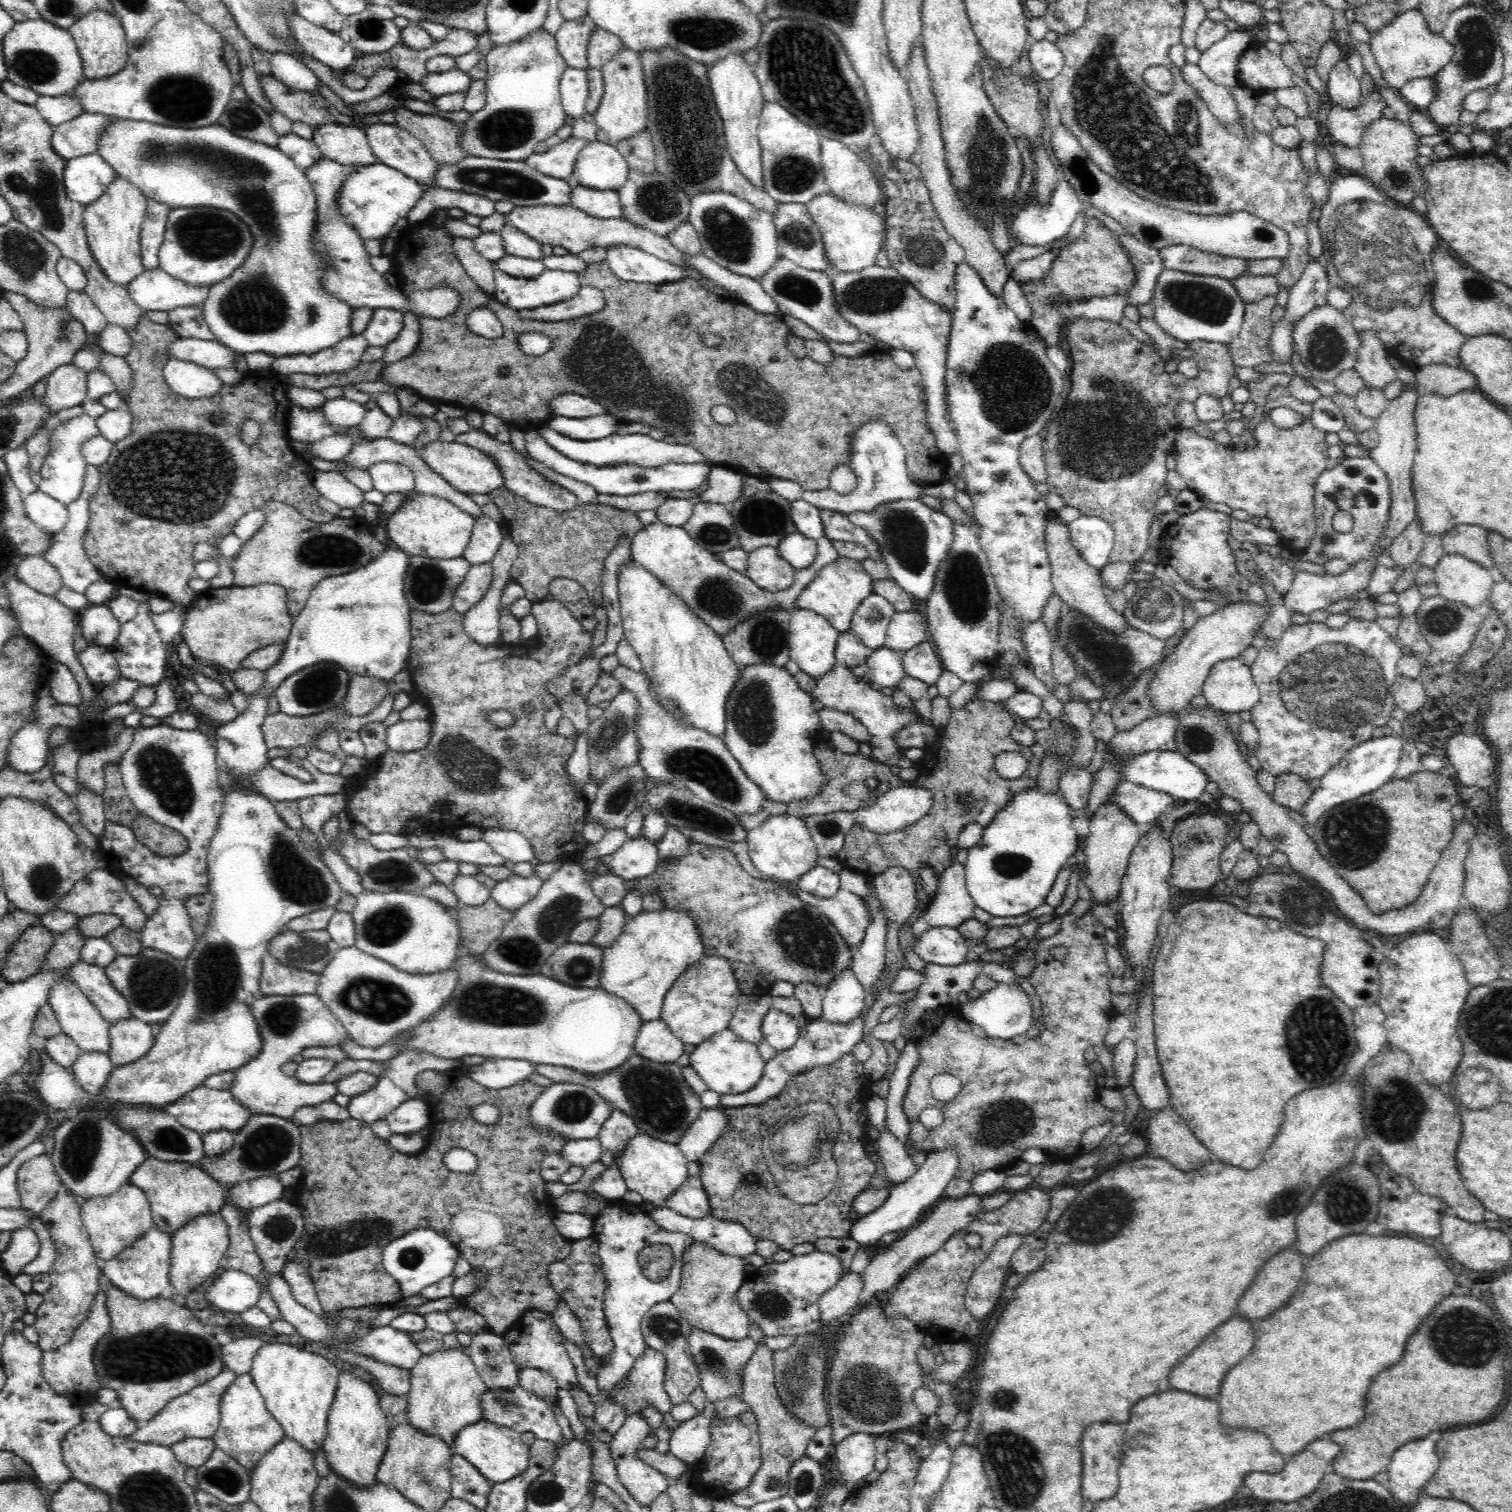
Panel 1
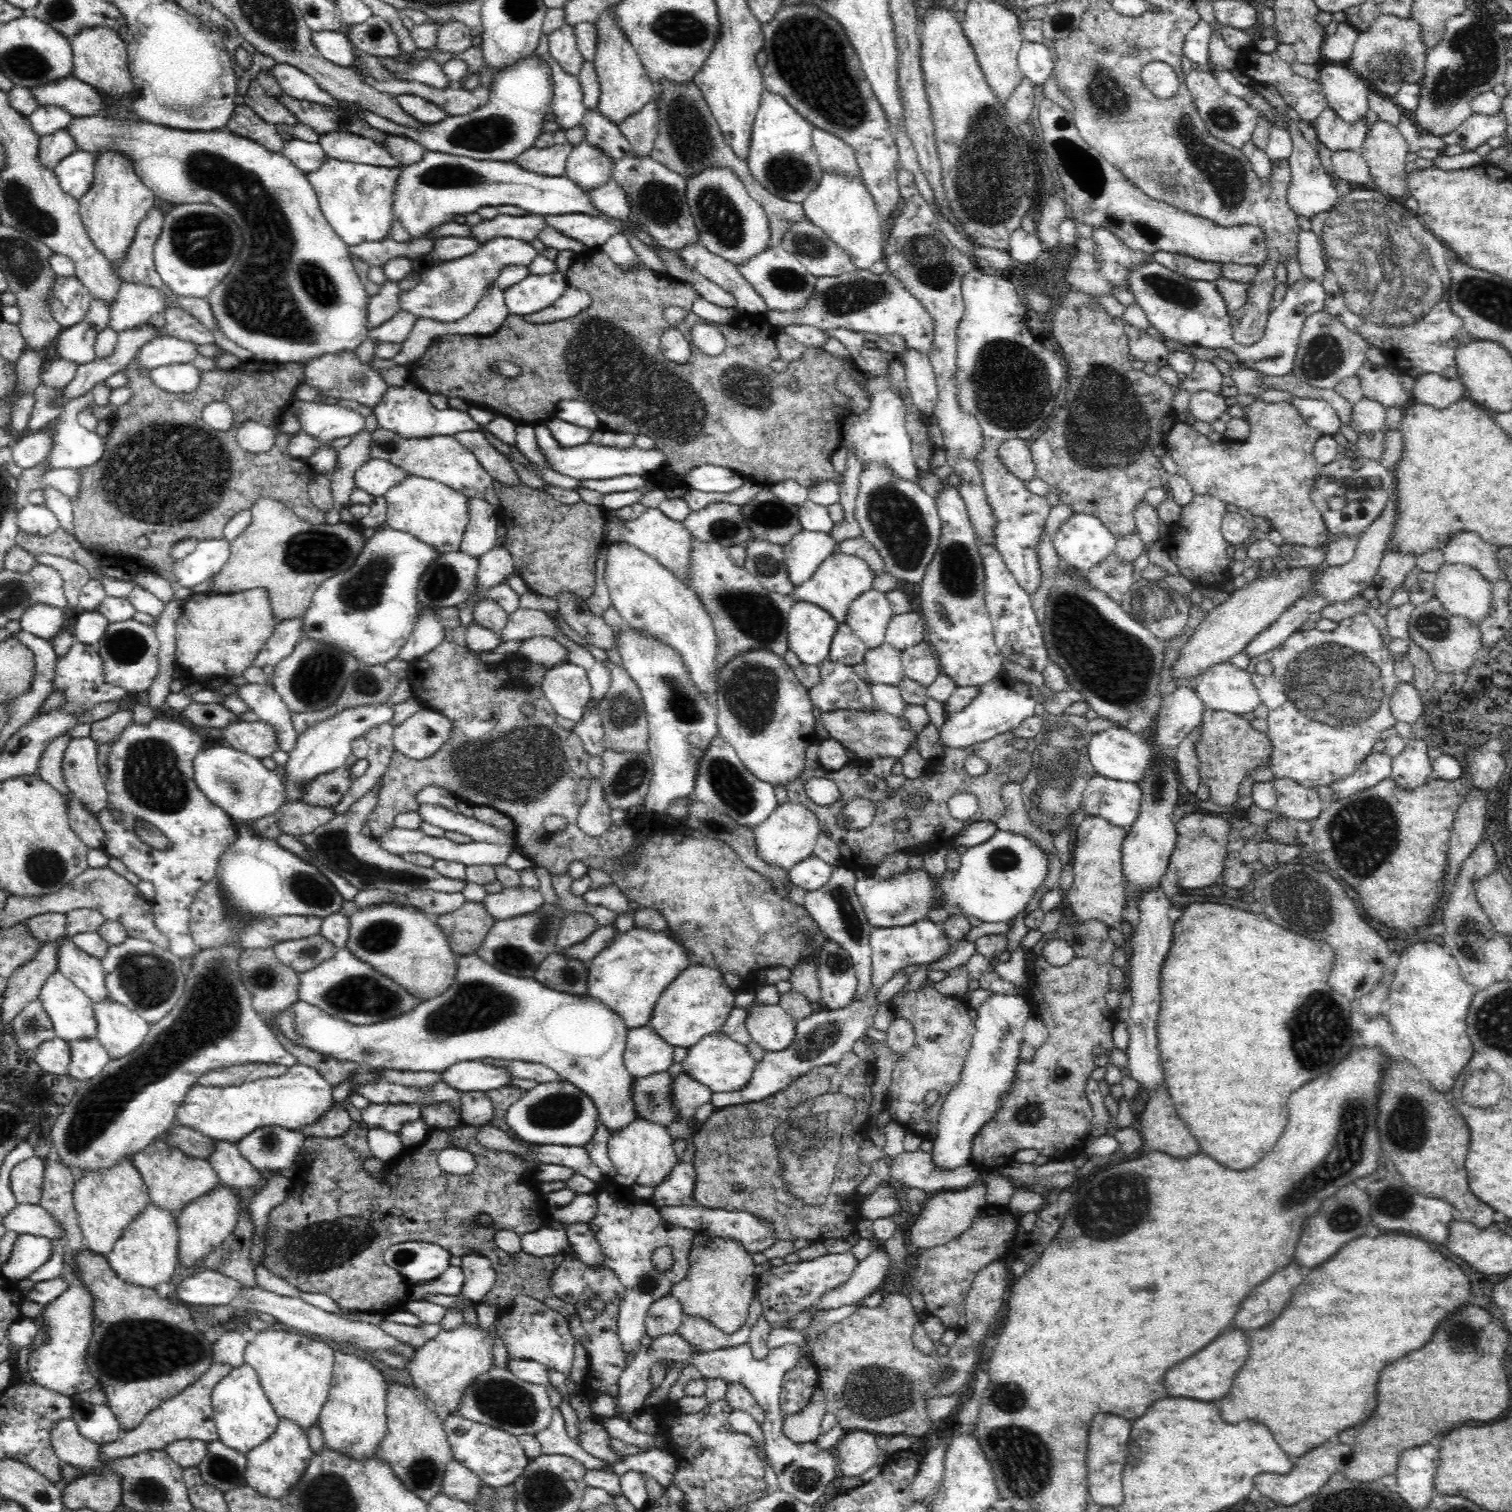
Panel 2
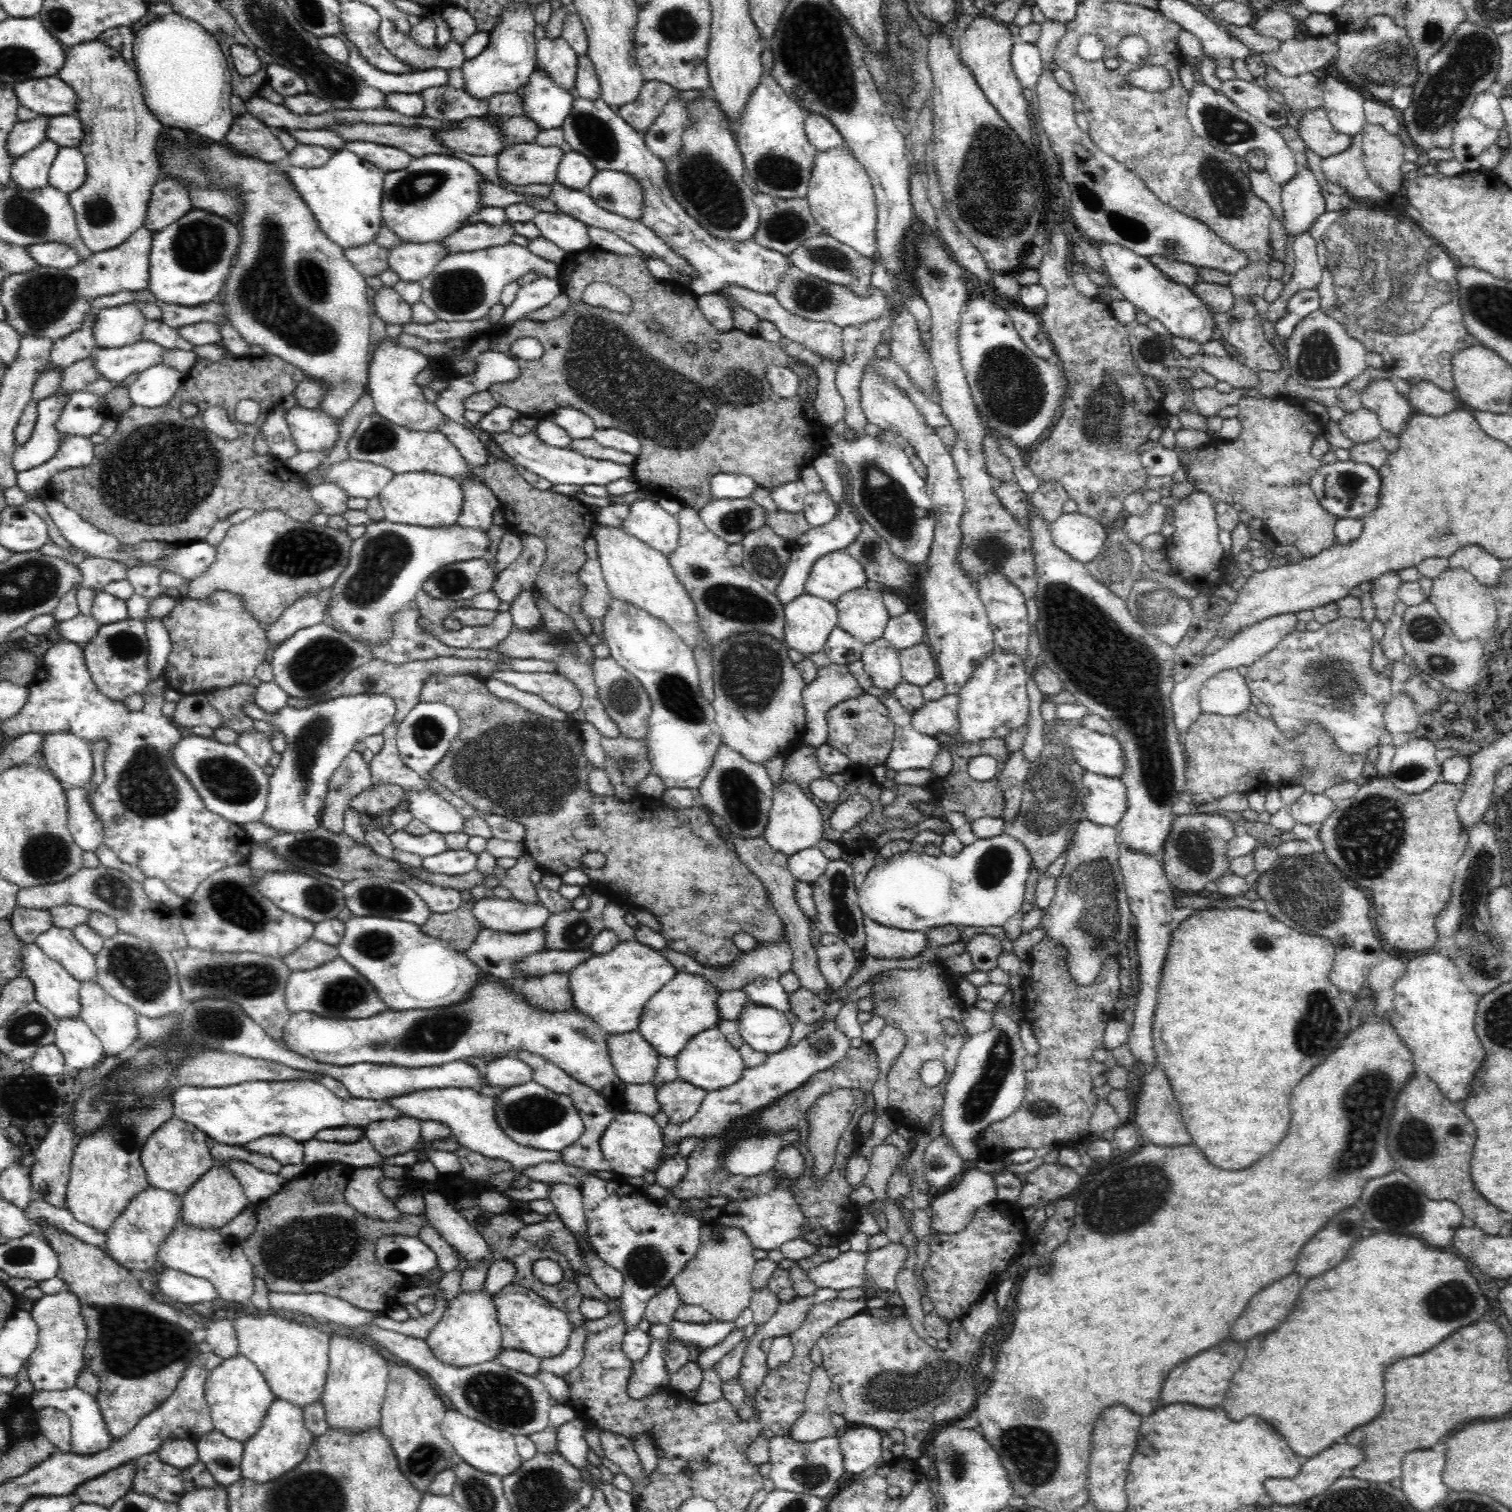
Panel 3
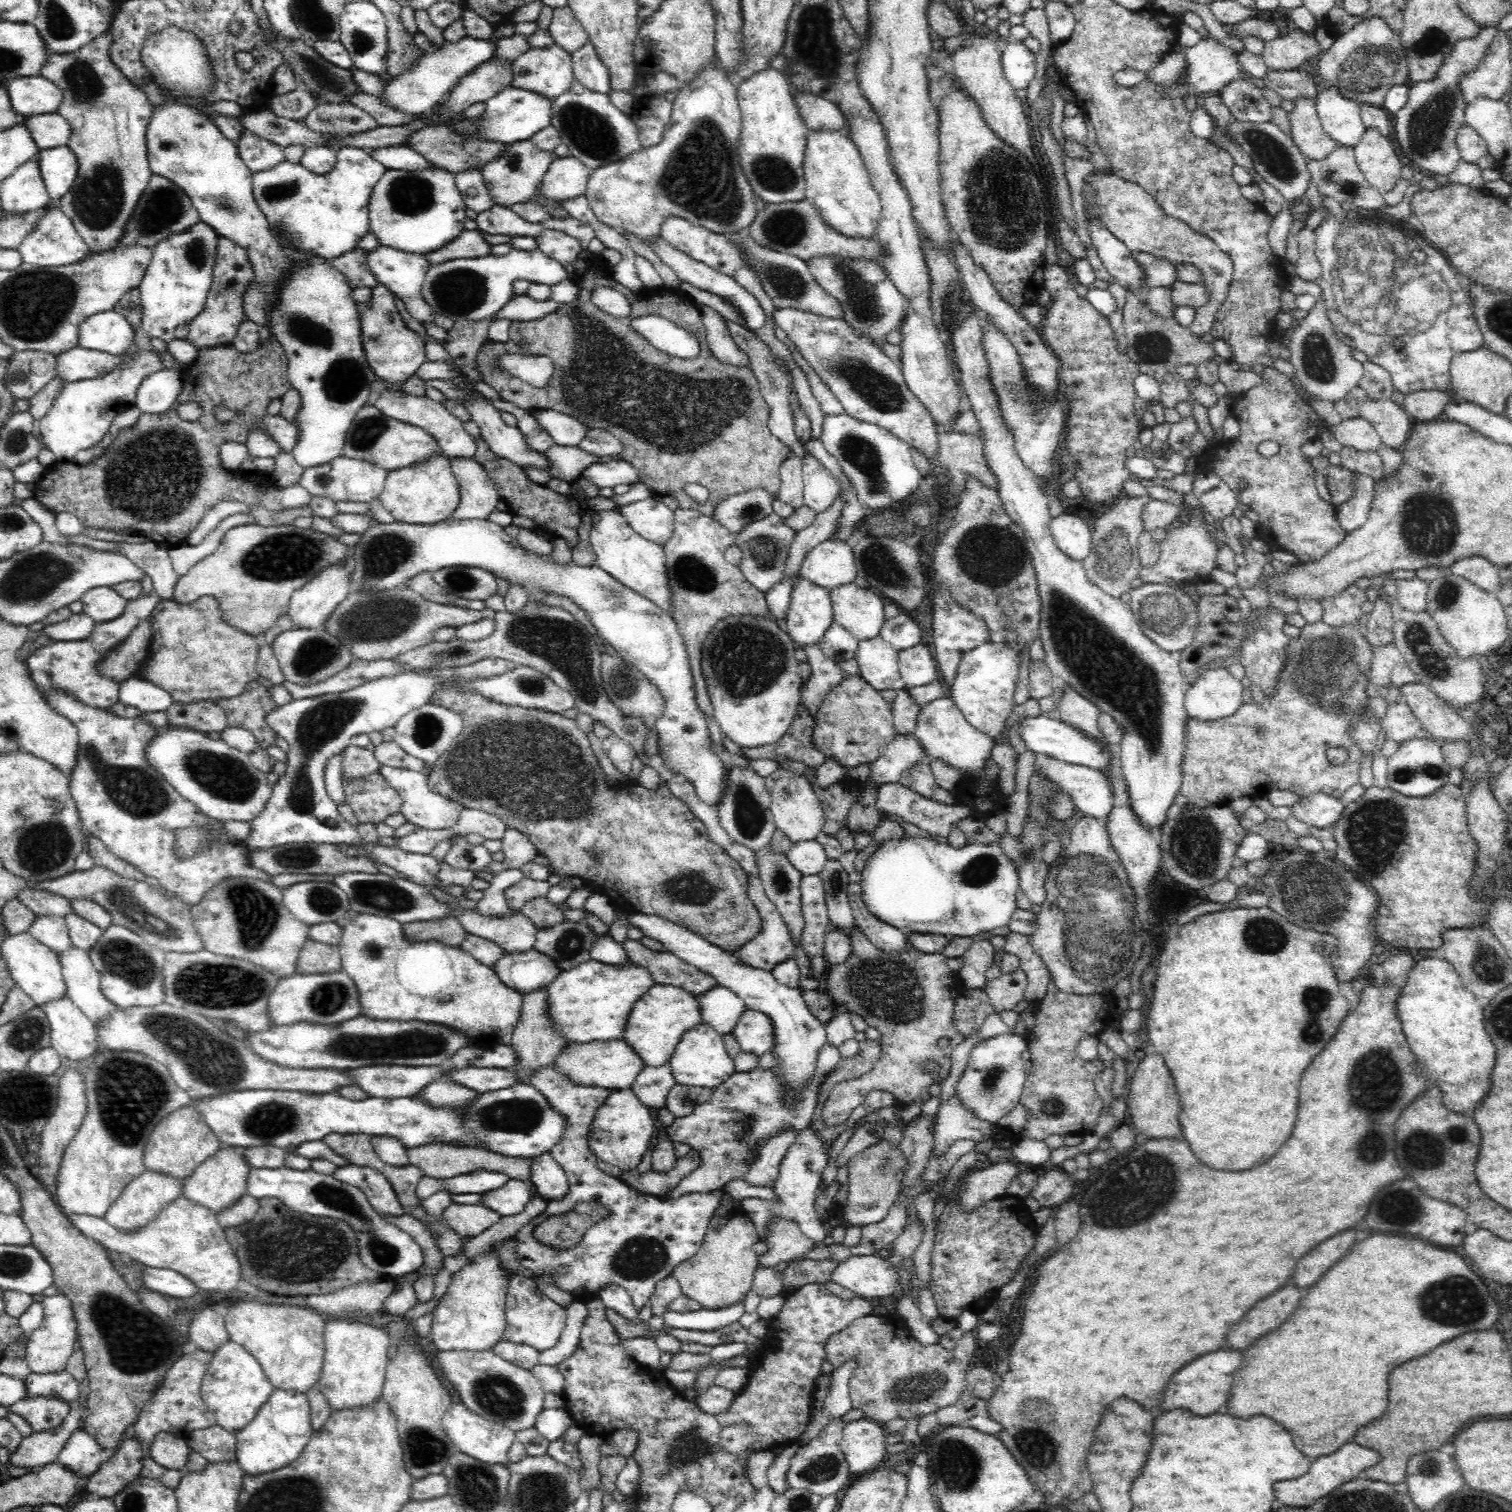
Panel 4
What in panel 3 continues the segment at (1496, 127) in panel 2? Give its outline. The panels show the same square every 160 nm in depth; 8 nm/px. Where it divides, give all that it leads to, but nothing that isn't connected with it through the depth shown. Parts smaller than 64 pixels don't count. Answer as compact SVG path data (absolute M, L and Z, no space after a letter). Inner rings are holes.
M1470 114L1454 127L1450 154L1462 163L1464 171L1481 169L1478 156L1492 143L1496 143L1498 134L1498 130L1487 128Z

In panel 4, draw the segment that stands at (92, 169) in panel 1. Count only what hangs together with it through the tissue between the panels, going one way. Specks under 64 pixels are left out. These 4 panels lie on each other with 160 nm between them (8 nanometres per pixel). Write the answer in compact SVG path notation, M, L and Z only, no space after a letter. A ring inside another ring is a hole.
M68 145L39 149L38 161L47 193L52 201L60 200L70 190L78 174L75 154Z

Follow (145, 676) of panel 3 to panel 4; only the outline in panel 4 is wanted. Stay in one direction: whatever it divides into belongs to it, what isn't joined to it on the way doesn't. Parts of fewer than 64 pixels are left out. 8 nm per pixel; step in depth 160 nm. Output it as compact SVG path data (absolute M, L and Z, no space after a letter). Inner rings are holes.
M156 593L148 596L140 594L138 598L127 601L126 610L118 618L110 622L97 623L92 634L81 641L62 642L52 641L49 645L40 647L26 661L26 669L34 685L44 690L65 690L73 694L83 704L94 708L109 709L119 701L120 685L124 680L114 680L104 676L100 666L105 662L105 656L114 649L122 648L126 638L136 628L142 618L151 614L159 603Z

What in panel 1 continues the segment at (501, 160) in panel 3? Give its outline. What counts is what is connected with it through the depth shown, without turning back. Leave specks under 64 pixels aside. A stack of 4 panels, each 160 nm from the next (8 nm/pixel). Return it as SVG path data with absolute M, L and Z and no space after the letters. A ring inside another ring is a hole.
M569 137L542 154L532 153L526 162L543 175L573 182L573 168L578 153L588 144L583 138Z

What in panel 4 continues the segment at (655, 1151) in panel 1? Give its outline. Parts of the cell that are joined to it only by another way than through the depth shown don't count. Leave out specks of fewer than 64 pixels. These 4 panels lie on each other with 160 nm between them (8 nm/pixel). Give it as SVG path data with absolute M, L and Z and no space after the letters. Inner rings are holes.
M615 1089L595 1112L587 1141L598 1160L617 1166L623 1172L635 1172L648 1152L652 1132L654 1120L650 1110L641 1104L633 1089Z

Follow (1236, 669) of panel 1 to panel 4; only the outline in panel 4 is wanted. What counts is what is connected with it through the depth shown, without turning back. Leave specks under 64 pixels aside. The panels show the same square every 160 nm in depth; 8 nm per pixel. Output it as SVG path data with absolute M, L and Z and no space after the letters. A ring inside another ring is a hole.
M1208 669L1192 682L1184 697L1188 718L1220 720L1242 706L1242 687L1228 669Z

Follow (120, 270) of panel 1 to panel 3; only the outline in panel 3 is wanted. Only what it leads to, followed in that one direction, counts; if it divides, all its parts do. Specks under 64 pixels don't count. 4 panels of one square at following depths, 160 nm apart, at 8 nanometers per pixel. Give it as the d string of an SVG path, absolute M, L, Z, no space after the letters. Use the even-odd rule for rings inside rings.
M96 38L66 49L66 62L59 70L59 77L78 95L77 112L82 121L83 137L79 149L85 158L86 180L78 190L69 194L75 210L79 236L92 252L104 252L120 246L135 230L144 225L151 190L158 182L160 167L156 154L157 141L164 129L158 117L146 107L143 92L133 65L121 54Z

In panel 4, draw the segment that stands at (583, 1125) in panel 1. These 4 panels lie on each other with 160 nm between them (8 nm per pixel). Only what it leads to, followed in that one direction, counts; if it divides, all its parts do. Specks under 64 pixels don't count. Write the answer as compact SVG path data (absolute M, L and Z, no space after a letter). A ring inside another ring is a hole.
M517 1082L514 1086L510 1088L504 1088L502 1090L495 1091L486 1091L485 1093L479 1093L477 1101L473 1105L470 1105L467 1108L467 1113L463 1118L463 1121L460 1121L460 1117L453 1112L453 1110L448 1109L438 1109L434 1106L426 1105L426 1102L422 1102L421 1098L410 1097L404 1098L374 1098L368 1097L364 1100L353 1101L349 1098L344 1098L338 1093L326 1093L326 1094L314 1094L306 1092L298 1092L294 1090L232 1090L226 1094L214 1094L214 1096L206 1098L190 1098L190 1103L188 1106L198 1112L198 1115L202 1115L206 1124L211 1128L212 1132L219 1138L220 1145L226 1147L235 1147L241 1149L243 1147L252 1147L252 1146L262 1146L270 1143L271 1145L278 1146L280 1148L294 1148L296 1146L302 1145L302 1142L318 1141L322 1140L327 1134L338 1133L338 1134L370 1134L371 1136L391 1136L396 1138L401 1142L407 1149L416 1148L416 1146L422 1146L422 1144L428 1144L428 1142L453 1142L454 1144L465 1144L466 1146L474 1146L476 1148L480 1147L484 1150L489 1150L490 1152L495 1152L498 1154L503 1154L504 1156L511 1156L514 1158L532 1158L538 1155L544 1154L545 1152L550 1152L551 1148L561 1139L563 1130L566 1128L567 1118L563 1114L559 1114L557 1110L554 1110L547 1102L546 1097L543 1096L541 1092L536 1087L536 1082Z

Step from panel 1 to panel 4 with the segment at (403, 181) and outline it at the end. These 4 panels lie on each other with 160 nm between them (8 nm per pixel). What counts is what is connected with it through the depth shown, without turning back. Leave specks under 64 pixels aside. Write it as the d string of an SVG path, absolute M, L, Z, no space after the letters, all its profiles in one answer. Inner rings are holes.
M346 146L336 151L336 162L334 168L326 174L316 174L306 170L300 163L280 162L269 168L253 173L253 195L258 203L259 209L269 222L275 222L277 226L283 226L285 232L289 234L295 242L297 248L313 250L324 258L336 258L358 247L358 242L370 232L369 208L371 190L384 176L386 167L374 160L367 151Z

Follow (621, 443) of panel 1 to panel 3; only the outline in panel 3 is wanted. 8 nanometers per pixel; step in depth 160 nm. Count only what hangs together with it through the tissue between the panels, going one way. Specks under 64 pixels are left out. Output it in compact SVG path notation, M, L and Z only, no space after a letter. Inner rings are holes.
M526 415L522 416L522 423L526 425L528 433L522 435L522 438L515 436L512 431L502 432L502 434L494 433L494 439L500 448L512 456L520 466L524 466L526 470L546 478L548 482L552 484L576 484L576 486L582 485L598 485L606 486L611 482L616 482L622 478L628 478L634 475L634 469L632 464L618 464L611 460L598 460L597 458L588 458L575 450L570 448L556 448L544 444L538 438L536 433L536 425L538 420Z

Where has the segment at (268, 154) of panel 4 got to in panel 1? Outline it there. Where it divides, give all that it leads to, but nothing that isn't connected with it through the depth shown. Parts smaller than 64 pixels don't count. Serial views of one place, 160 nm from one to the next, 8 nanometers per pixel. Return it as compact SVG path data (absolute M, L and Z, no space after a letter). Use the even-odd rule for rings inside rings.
M231 98L216 124L227 128L232 134L262 142L276 148L279 134L272 128L267 112L249 99L246 101Z

